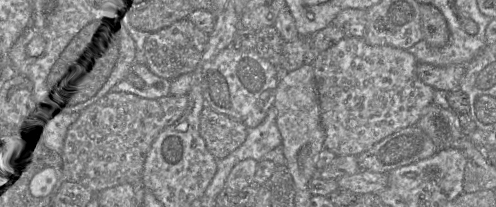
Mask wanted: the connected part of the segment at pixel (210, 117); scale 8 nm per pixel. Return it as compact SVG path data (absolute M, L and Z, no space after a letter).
M204 107L199 119L199 134L205 142L209 153L216 159L224 159L240 147L246 140L248 128L239 120L217 113L209 107Z

